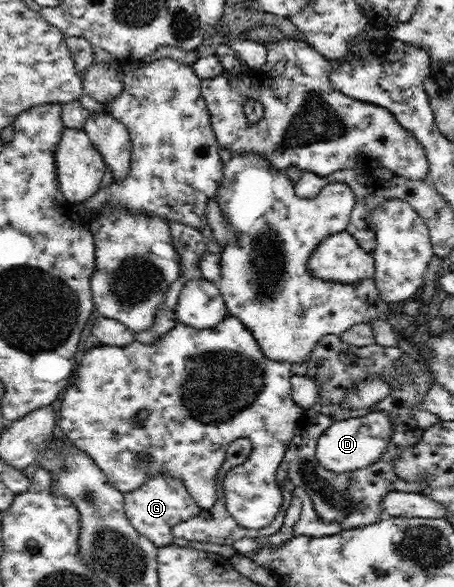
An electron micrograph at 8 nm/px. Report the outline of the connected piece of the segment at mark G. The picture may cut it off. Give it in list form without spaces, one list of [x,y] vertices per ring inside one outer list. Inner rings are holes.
[[[164,473],[148,475],[144,484],[133,491],[125,492],[124,508],[133,528],[156,547],[172,545],[172,528],[180,522],[198,516],[203,509],[196,504],[182,480]]]

